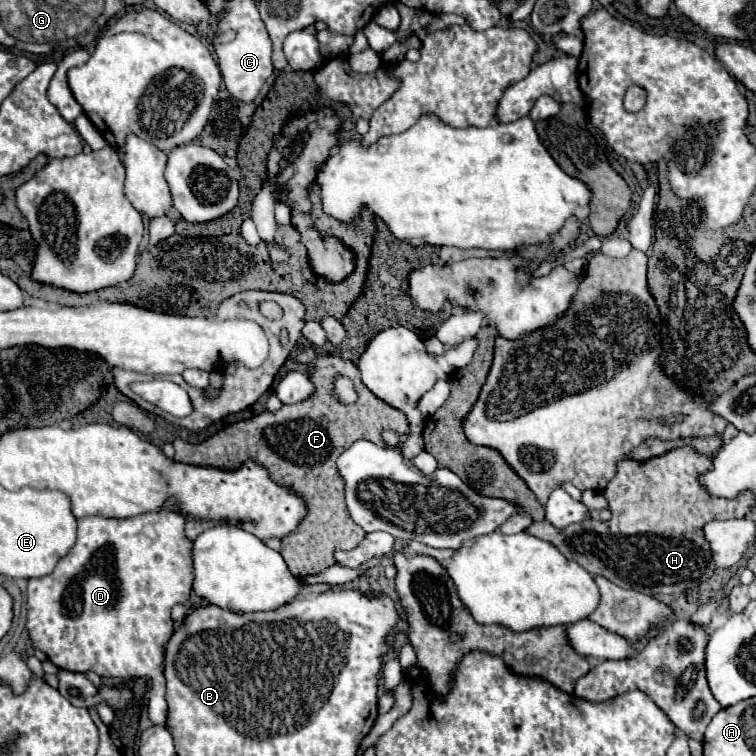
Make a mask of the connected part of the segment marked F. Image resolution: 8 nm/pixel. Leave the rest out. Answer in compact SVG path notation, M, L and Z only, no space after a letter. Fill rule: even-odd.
M299 347L295 357L297 363L311 365L311 377L323 377L323 383L317 383L315 393L295 405L283 405L279 411L263 411L247 421L233 423L199 445L175 439L175 461L201 467L217 469L239 469L247 459L253 459L257 465L265 467L269 479L281 487L293 489L307 505L307 515L301 519L295 533L281 539L281 555L289 571L299 577L307 573L319 573L329 565L335 565L335 551L351 551L363 539L365 531L351 519L347 505L343 503L343 479L337 473L337 457L357 439L367 439L375 445L383 445L381 431L395 429L403 437L409 431L409 423L403 411L391 407L389 403L375 397L359 379L359 369L355 363L345 361L337 355L317 355L311 347ZM335 375L349 375L359 391L359 401L351 407L343 407L331 399L331 379Z

